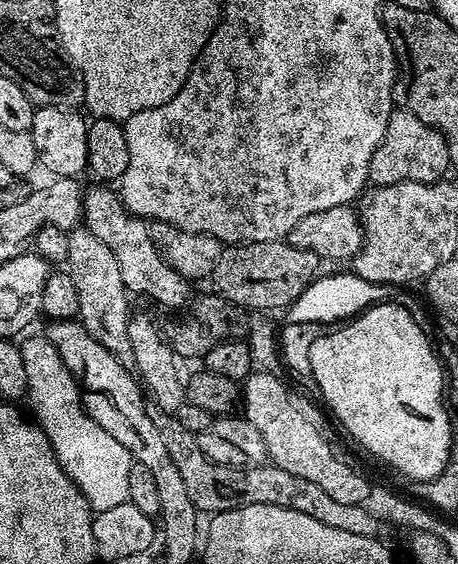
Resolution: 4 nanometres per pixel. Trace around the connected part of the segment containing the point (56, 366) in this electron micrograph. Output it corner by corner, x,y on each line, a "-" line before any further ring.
45,335
29,336
20,344
24,371
28,374
26,396
30,400
31,410
34,411
33,419
48,438
64,474
68,474
68,478
76,482
95,513
112,510
112,506
127,503
130,498
128,474
132,463
128,450
124,450
124,446
120,446
120,442
116,442
112,434
100,430
100,426
92,422
82,404
82,392
78,382
68,366
64,366
60,354
56,354
56,346
52,346
52,342

